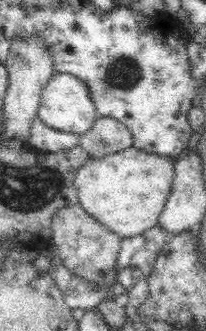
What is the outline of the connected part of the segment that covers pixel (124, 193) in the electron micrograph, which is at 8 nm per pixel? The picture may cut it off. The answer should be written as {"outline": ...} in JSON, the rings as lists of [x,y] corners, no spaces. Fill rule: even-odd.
{"outline":[[[133,146],[102,158],[91,157],[75,174],[74,186],[82,208],[100,224],[128,238],[158,224],[174,182],[173,162]]]}

